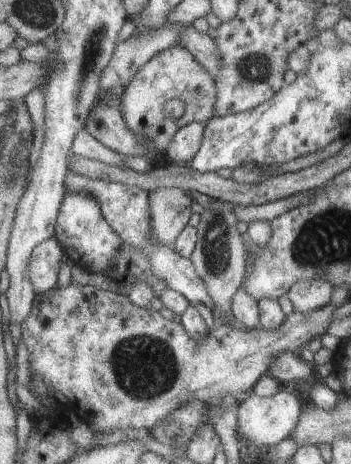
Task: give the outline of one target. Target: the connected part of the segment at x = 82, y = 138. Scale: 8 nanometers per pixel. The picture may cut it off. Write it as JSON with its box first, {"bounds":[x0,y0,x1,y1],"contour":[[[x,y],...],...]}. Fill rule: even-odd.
{"bounds":[70,127,124,167],"contour":[[[84,127],[75,135],[70,151],[74,156],[96,160],[109,166],[124,167],[122,156],[97,142]]]}

